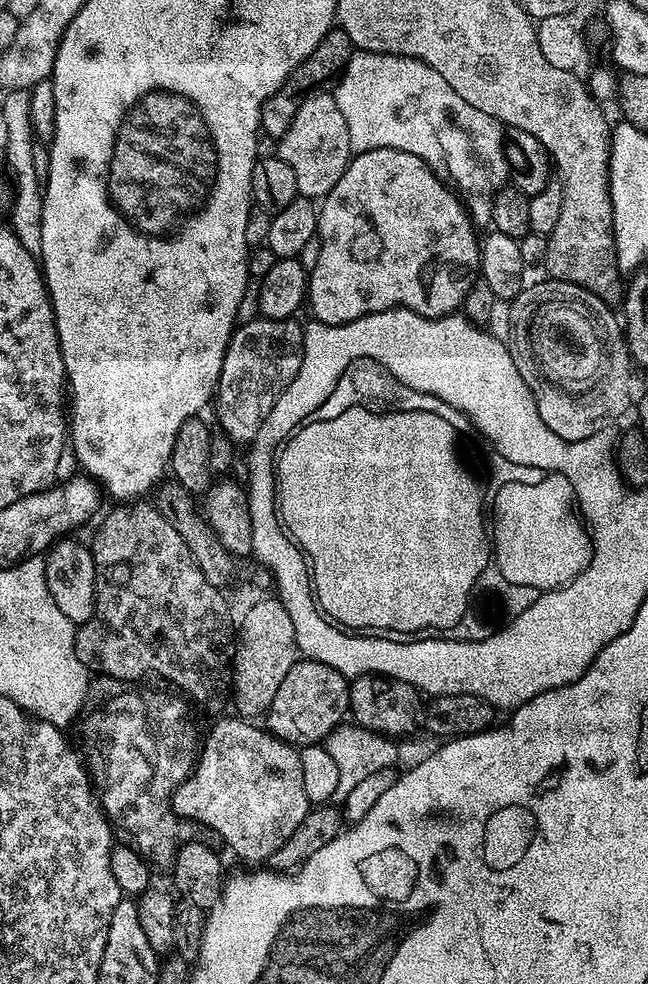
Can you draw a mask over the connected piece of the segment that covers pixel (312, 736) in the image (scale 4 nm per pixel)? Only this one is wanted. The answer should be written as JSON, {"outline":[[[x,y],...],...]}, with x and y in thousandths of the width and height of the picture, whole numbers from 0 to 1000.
{"outline":[[[458,670],[448,677],[446,684],[435,690],[435,695],[423,705],[410,725],[412,743],[438,752],[443,756],[488,756],[505,752],[517,740],[532,735],[539,727],[537,697],[539,688],[522,685],[515,677],[503,677],[489,671]]]}

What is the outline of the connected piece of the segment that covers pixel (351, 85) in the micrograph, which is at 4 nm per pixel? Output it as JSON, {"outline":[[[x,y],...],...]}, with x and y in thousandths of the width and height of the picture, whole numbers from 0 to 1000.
{"outline":[[[562,50],[545,52],[540,63],[522,78],[515,97],[522,112],[528,112],[528,120],[534,120],[534,132],[540,136],[545,155],[585,150],[627,152],[627,157],[651,161],[651,165],[664,168],[668,175],[682,173],[682,181],[702,189],[707,195],[719,191],[728,197],[750,197],[756,193],[767,195],[785,186],[787,170],[778,155],[781,134],[772,123],[725,108],[725,104],[701,92],[688,79],[682,79],[682,75],[657,67],[657,63],[636,57]]]}

